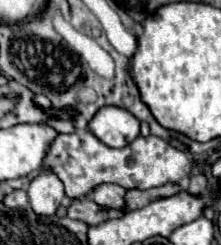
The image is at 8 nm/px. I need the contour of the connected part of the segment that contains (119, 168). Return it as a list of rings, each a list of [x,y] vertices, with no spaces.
[[[76,131],[72,135],[58,135],[44,159],[44,167],[50,169],[66,189],[70,199],[88,199],[98,185],[116,183],[124,189],[152,189],[164,183],[184,183],[192,173],[192,157],[160,137],[136,137],[136,141],[122,149],[104,145],[90,131]]]

